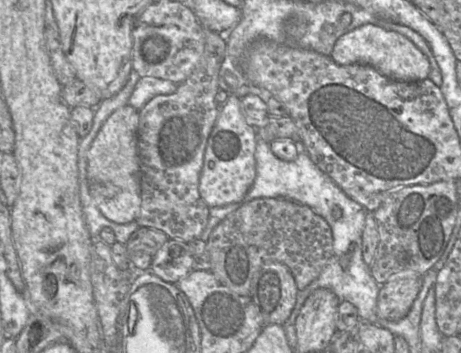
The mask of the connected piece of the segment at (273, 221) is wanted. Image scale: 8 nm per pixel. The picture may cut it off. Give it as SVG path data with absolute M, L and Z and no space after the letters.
M257 198L230 213L206 241L215 278L240 296L251 297L255 273L268 261L286 265L299 291L321 274L332 255L332 230L326 220L308 206L282 198Z

